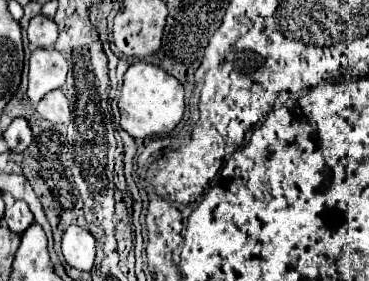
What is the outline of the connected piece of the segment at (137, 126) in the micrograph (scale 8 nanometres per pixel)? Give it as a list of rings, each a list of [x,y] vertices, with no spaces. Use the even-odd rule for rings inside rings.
[[[135,62],[127,68],[123,76],[121,96],[117,102],[119,112],[121,112],[121,128],[133,138],[169,134],[183,118],[183,110],[185,110],[183,100],[185,100],[183,86],[177,78],[173,78],[163,68],[153,66],[149,62]]]

